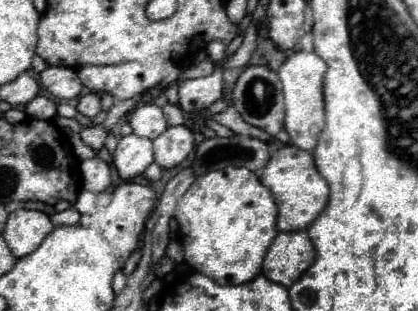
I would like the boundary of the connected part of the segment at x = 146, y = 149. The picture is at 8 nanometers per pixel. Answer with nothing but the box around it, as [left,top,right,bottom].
[114,135,154,179]

